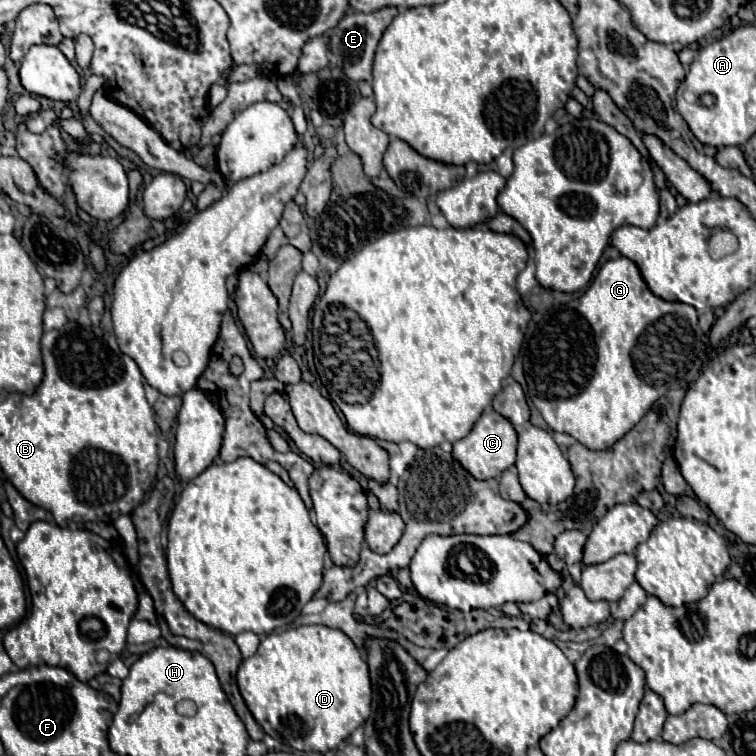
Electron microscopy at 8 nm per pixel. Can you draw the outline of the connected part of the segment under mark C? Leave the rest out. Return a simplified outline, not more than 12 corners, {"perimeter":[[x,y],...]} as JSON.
{"perimeter":[[483,412],[453,456],[477,480],[515,464],[517,432]]}

